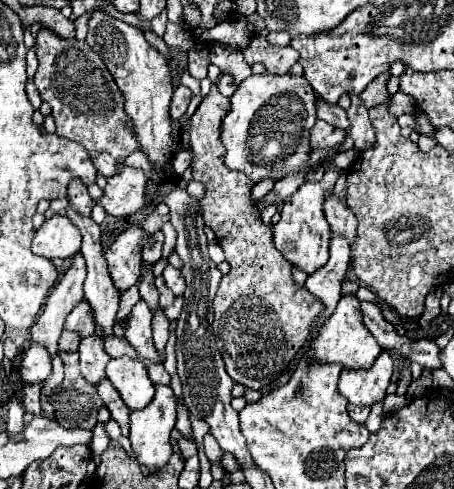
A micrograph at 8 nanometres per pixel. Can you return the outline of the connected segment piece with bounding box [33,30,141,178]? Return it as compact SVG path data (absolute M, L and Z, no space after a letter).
M49 30L37 34L35 50L39 68L33 82L41 98L51 106L57 136L79 142L89 152L97 172L107 178L113 176L115 164L123 162L131 152L141 150L141 146L133 136L133 120L129 120L125 112L125 98L121 96L111 72L87 42L75 38L63 40Z

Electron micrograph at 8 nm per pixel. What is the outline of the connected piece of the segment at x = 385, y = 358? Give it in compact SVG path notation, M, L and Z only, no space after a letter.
M381 352L369 370L343 370L339 378L339 392L355 406L373 406L385 398L391 382L393 360L389 352Z

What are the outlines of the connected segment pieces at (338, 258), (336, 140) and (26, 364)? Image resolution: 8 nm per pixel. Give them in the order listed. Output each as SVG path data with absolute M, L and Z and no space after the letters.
M331 236L327 264L321 266L321 270L317 270L313 276L307 276L305 288L325 304L325 312L317 320L315 328L311 330L313 338L317 336L319 326L333 314L341 298L341 280L349 268L349 258L351 258L349 242L343 236Z
M317 120L315 126L311 128L309 144L311 144L311 148L333 148L333 146L343 144L345 138L347 138L347 130L335 128L335 126L327 124L325 120Z
M31 344L23 356L21 362L21 378L31 384L39 384L47 380L47 376L53 372L51 366L51 354L41 344Z

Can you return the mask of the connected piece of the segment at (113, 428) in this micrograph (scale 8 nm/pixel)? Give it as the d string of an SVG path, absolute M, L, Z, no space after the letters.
M110 419L103 425L104 428L107 430L110 439L115 439L116 441L118 441L123 446L123 448L125 448L127 454L129 454L129 456L133 458L135 454L133 454L133 450L131 450L129 439L122 435L119 425L113 419Z

